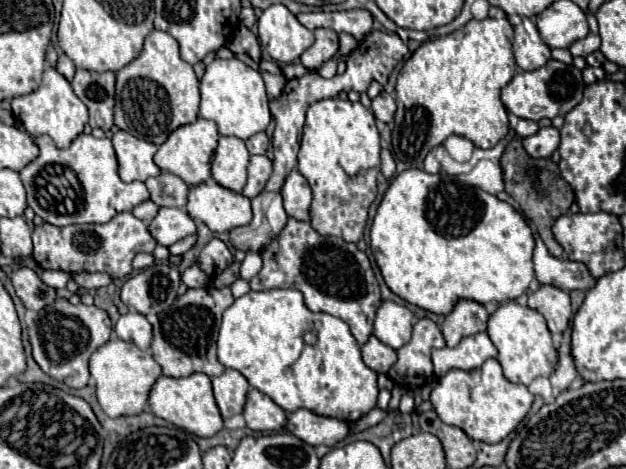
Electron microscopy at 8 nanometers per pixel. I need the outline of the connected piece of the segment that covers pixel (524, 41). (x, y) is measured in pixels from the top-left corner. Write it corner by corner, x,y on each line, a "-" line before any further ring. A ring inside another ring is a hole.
528,18
514,28
514,58
522,70
536,70
550,60
550,48

